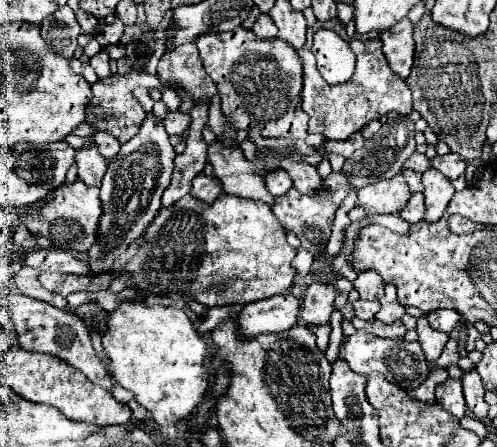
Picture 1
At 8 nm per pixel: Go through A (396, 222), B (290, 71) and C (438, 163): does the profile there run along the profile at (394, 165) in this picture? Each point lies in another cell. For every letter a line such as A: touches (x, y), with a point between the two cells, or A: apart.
A: apart
B: apart
C: apart

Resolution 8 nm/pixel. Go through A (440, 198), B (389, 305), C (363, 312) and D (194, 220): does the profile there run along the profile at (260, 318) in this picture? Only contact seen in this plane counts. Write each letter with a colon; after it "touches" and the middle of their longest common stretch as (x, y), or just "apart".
A: apart
B: apart
C: apart
D: touches (267, 298)

